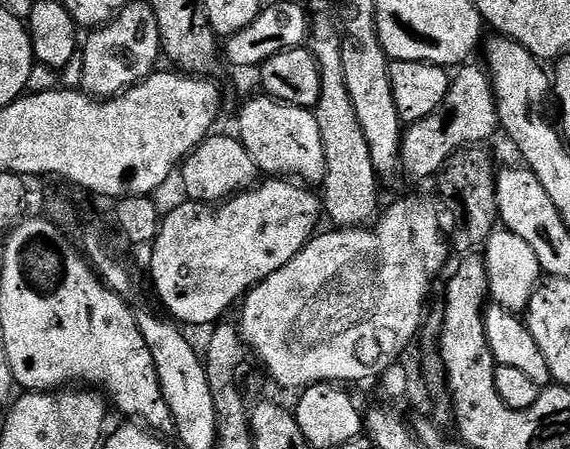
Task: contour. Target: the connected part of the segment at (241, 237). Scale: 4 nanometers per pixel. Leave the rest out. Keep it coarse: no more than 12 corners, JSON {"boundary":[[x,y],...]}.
{"boundary":[[279,176],[183,200],[150,247],[162,309],[210,327],[316,233]]}

